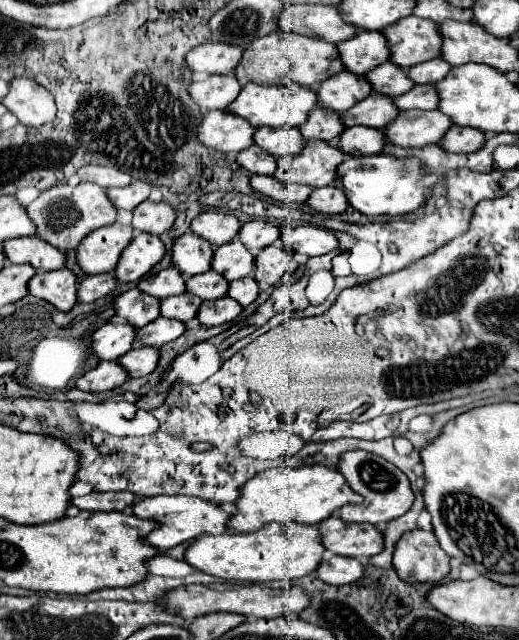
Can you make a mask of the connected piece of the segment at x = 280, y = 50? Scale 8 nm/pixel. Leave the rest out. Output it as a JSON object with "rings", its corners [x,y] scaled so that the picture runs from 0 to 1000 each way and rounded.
{"rings":[[[526,50],[507,59],[484,66],[453,106],[457,122],[480,122],[491,131],[541,131],[541,128],[572,128],[595,138],[611,138],[622,125],[642,116],[661,113],[665,103],[653,91],[653,78],[645,69],[615,66],[611,59],[592,59],[568,50]]]}

